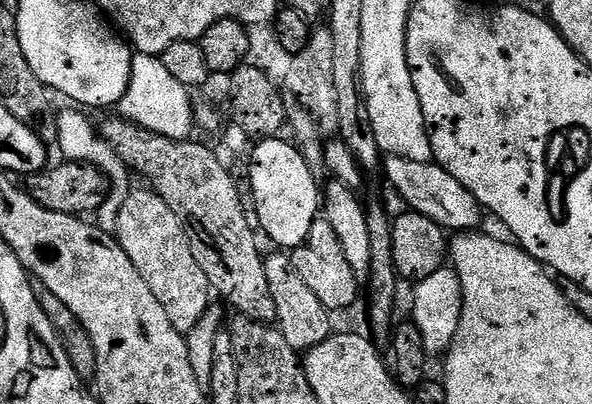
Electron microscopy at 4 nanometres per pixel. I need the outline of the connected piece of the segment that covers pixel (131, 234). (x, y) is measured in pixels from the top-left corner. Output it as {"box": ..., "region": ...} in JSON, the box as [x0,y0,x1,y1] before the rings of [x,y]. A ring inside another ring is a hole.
{"box":[118,190,211,334],"region":[[[149,190],[137,192],[127,196],[118,215],[118,245],[132,258],[132,266],[140,270],[140,278],[148,282],[148,290],[156,294],[156,302],[164,306],[172,326],[180,333],[189,334],[211,307],[210,283],[204,278],[204,270],[200,270],[196,258],[192,258],[192,246],[188,246],[188,238],[164,198]]]}

